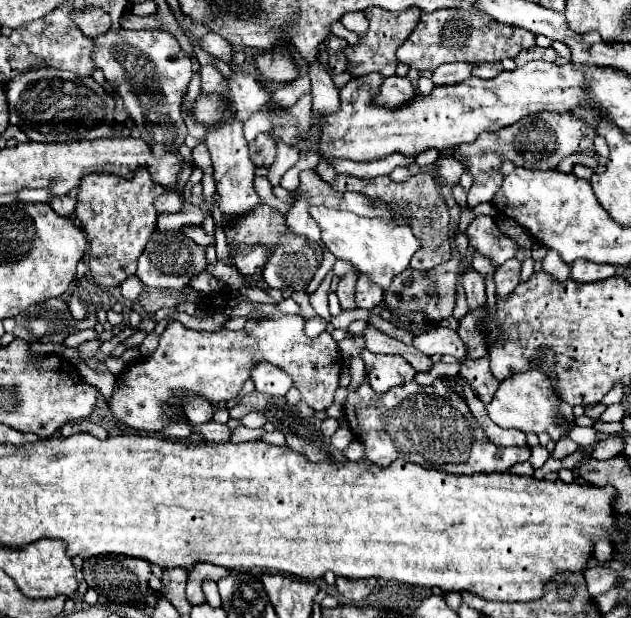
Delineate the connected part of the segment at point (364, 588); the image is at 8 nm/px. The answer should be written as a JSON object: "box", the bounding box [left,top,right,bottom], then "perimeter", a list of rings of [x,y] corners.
{"box":[337,577,377,601],"perimeter":[[[337,577],[337,589],[339,593],[345,597],[345,599],[351,599],[351,601],[361,601],[365,599],[373,587],[377,585],[377,581],[371,577],[367,581],[347,581],[345,577]]]}

